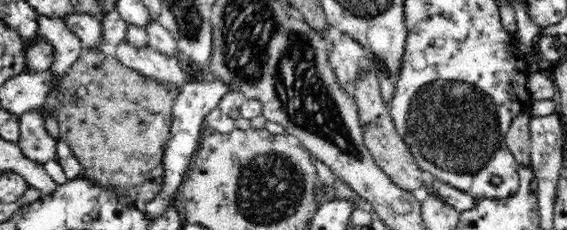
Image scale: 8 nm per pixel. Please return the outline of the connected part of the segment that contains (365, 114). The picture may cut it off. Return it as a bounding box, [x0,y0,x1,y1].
[354,71,424,192]

